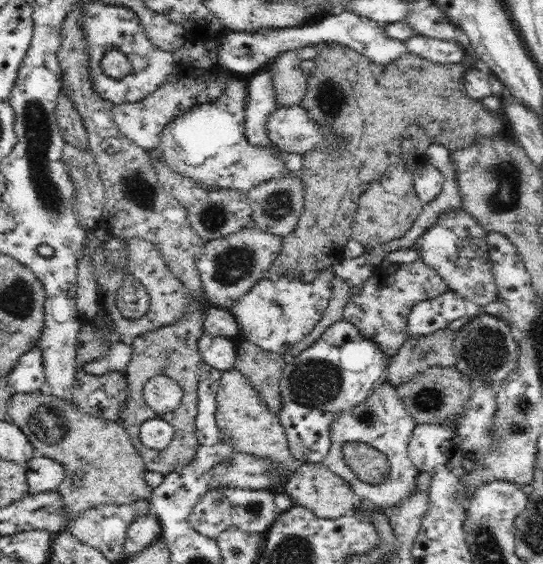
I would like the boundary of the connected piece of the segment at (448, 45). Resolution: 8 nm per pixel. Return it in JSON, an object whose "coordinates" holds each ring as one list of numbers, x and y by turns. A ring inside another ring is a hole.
{"coordinates":[[415,33,404,43,409,53,413,52,442,66,460,63,466,55,457,40,447,41]]}

